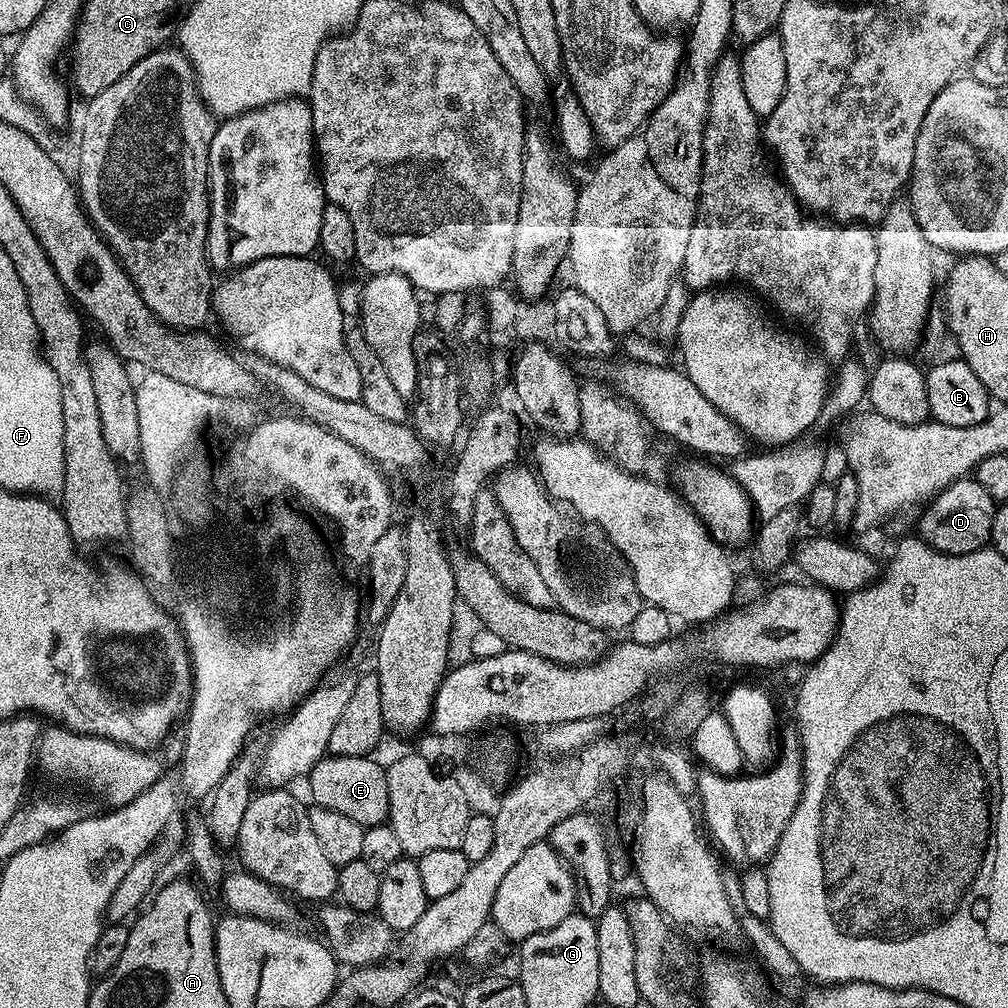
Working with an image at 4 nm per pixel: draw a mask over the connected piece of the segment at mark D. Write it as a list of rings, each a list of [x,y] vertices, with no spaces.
[[[975,478],[954,481],[950,487],[944,488],[931,497],[927,501],[926,507],[928,509],[920,516],[920,532],[918,532],[918,536],[919,539],[925,540],[934,550],[945,552],[951,556],[961,556],[962,554],[970,554],[979,548],[989,547],[998,501],[990,498],[990,494],[986,494],[986,490],[982,490],[982,486],[978,486]]]

